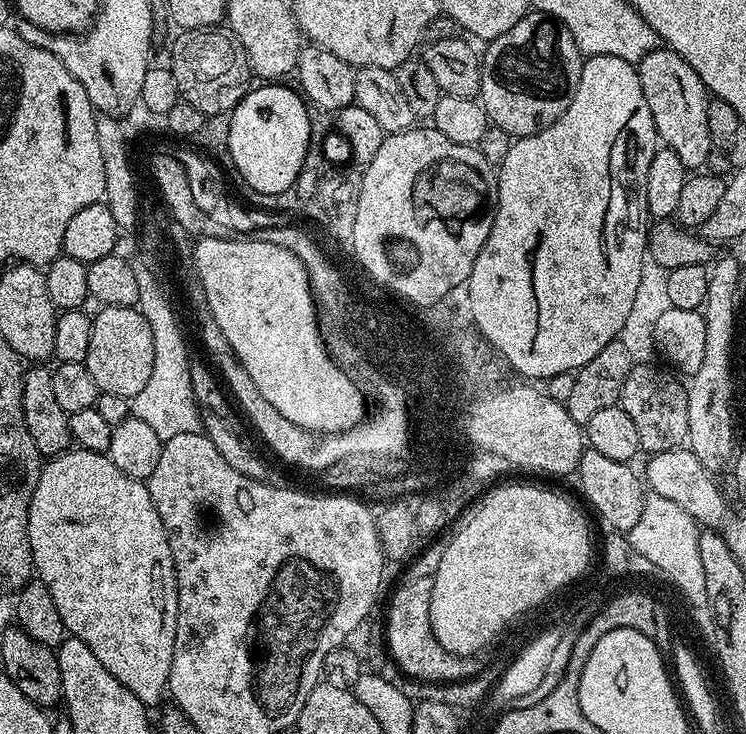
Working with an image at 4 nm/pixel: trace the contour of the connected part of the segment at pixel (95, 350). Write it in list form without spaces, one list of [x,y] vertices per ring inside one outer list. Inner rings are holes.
[[[104,306],[99,311],[92,316],[90,350],[83,363],[101,392],[133,398],[153,373],[154,341],[149,323],[136,306]]]

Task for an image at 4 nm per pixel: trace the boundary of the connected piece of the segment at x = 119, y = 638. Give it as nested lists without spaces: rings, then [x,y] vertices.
[[[73,447],[67,452],[60,453],[59,456],[51,457],[41,467],[38,486],[34,486],[34,494],[30,498],[28,507],[28,529],[35,575],[46,586],[46,590],[50,590],[50,598],[54,598],[58,614],[62,614],[65,629],[75,639],[86,642],[94,658],[98,658],[98,662],[102,662],[102,666],[106,666],[106,670],[110,670],[110,674],[114,674],[114,678],[118,678],[118,682],[122,682],[122,686],[126,686],[126,690],[130,690],[134,698],[138,698],[146,706],[158,703],[168,692],[170,666],[174,662],[174,638],[178,626],[178,586],[166,526],[162,526],[162,518],[158,518],[158,510],[150,498],[147,483],[122,474],[122,470],[118,470],[118,466],[114,466],[114,462],[105,453]]]

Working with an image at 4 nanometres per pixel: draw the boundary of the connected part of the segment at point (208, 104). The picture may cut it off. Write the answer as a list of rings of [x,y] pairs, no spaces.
[[[220,26],[186,28],[172,44],[172,70],[182,100],[204,112],[205,117],[231,113],[240,99],[250,91],[250,69],[246,50],[231,31]]]

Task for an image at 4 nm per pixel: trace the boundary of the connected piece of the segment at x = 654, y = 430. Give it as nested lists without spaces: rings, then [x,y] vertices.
[[[655,363],[633,364],[626,382],[622,382],[619,408],[630,414],[634,426],[638,426],[638,442],[644,454],[665,452],[681,447],[688,438],[688,390],[679,384],[671,371],[655,368]]]

